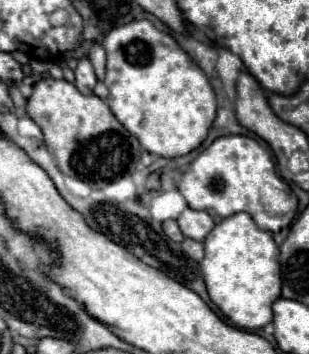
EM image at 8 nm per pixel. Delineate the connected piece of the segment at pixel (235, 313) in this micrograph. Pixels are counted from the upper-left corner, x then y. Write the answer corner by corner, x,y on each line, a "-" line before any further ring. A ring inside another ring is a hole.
236,213
232,217
222,219
204,239
204,259
200,263
208,295
212,303
236,325
242,329
260,329
272,323
272,303
280,297
280,263
278,263
280,251
278,245
274,243
272,235
268,231
262,231
248,213

